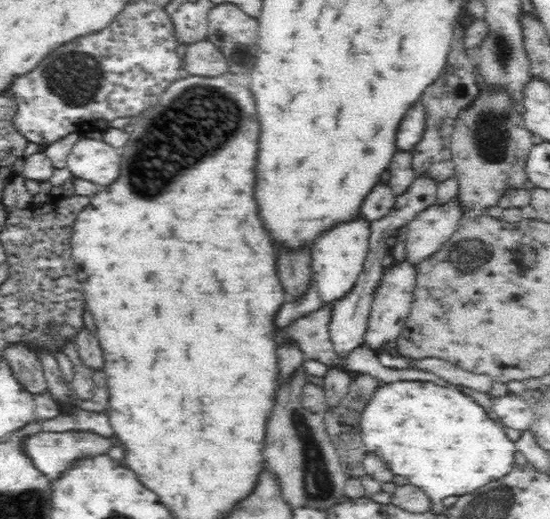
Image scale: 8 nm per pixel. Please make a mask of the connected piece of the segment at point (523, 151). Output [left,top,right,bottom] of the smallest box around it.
[451,83,534,214]

